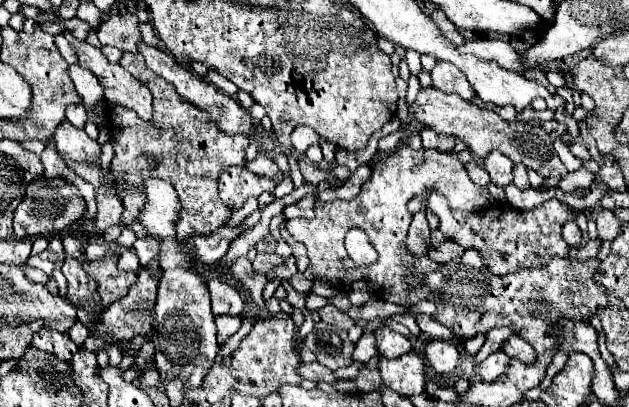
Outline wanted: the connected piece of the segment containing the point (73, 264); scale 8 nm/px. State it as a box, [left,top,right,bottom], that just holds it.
[62,258,106,330]

